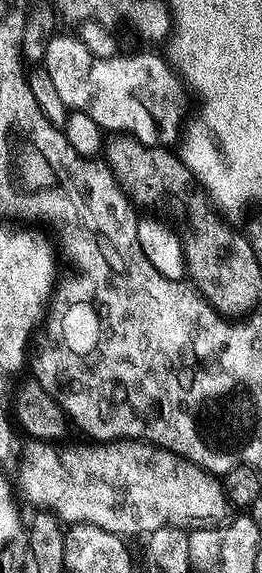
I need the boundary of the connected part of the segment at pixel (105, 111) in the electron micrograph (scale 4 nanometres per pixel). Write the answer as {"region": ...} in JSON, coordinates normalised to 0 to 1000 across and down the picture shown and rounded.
{"region":[[[206,59],[176,77],[164,119],[195,131],[214,161],[267,195],[313,194],[405,230],[511,236],[534,250],[580,257],[645,260],[676,241],[695,241],[691,220],[721,194],[721,173],[691,147],[695,133],[626,94],[580,96],[569,89],[538,89],[527,96],[355,96],[351,86],[317,70],[233,59]]]}

